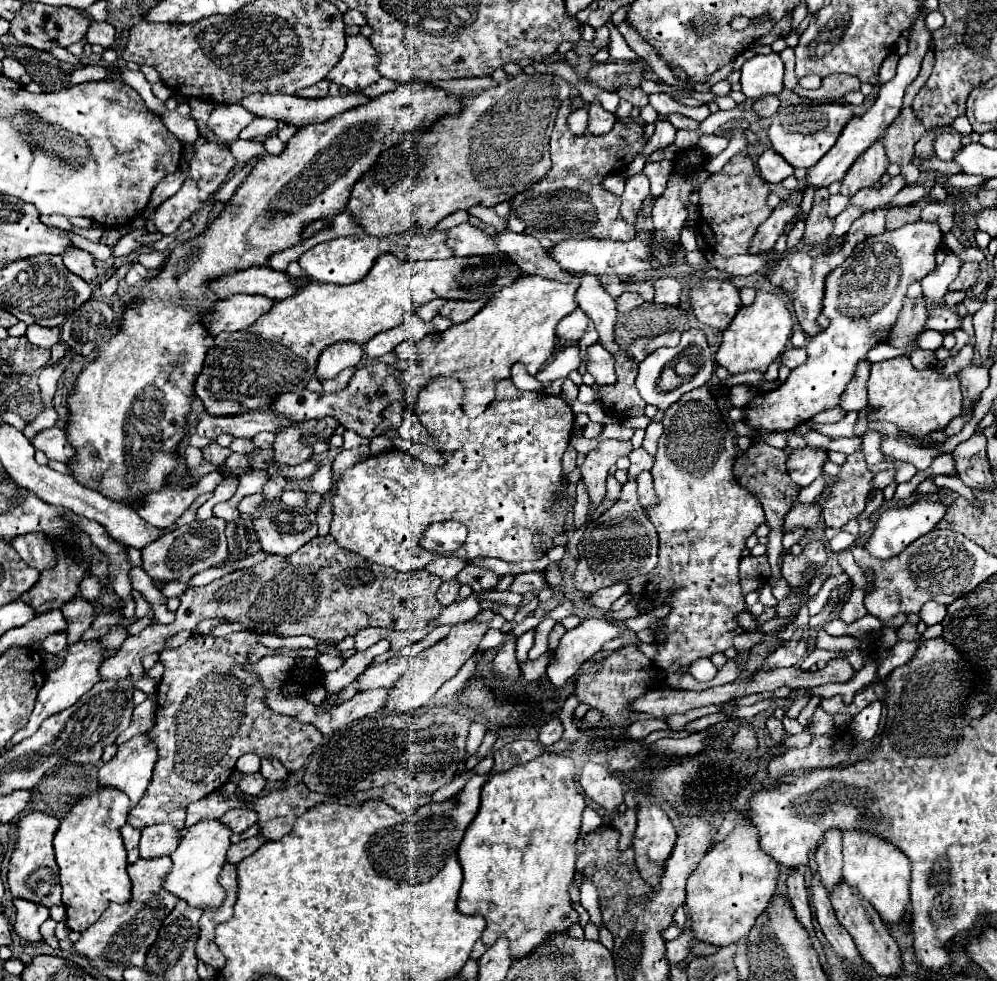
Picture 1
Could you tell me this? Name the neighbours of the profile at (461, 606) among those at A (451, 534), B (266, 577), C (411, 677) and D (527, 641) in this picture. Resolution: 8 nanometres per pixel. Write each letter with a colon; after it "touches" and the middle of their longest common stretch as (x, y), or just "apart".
A: apart
B: touches (438, 615)
C: touches (461, 623)
D: apart

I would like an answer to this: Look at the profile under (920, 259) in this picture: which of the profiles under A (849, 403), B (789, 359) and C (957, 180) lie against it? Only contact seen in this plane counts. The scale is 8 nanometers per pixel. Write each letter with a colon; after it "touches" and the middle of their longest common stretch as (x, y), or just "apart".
A: touches (845, 387)
B: touches (805, 360)
C: apart

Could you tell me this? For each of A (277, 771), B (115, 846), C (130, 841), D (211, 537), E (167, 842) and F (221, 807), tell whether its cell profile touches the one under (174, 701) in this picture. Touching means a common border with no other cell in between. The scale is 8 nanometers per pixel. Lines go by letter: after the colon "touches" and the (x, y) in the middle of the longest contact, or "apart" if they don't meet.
A: touches (277, 760)
B: touches (127, 814)
C: touches (133, 827)
D: apart
E: touches (161, 823)
F: touches (196, 801)

